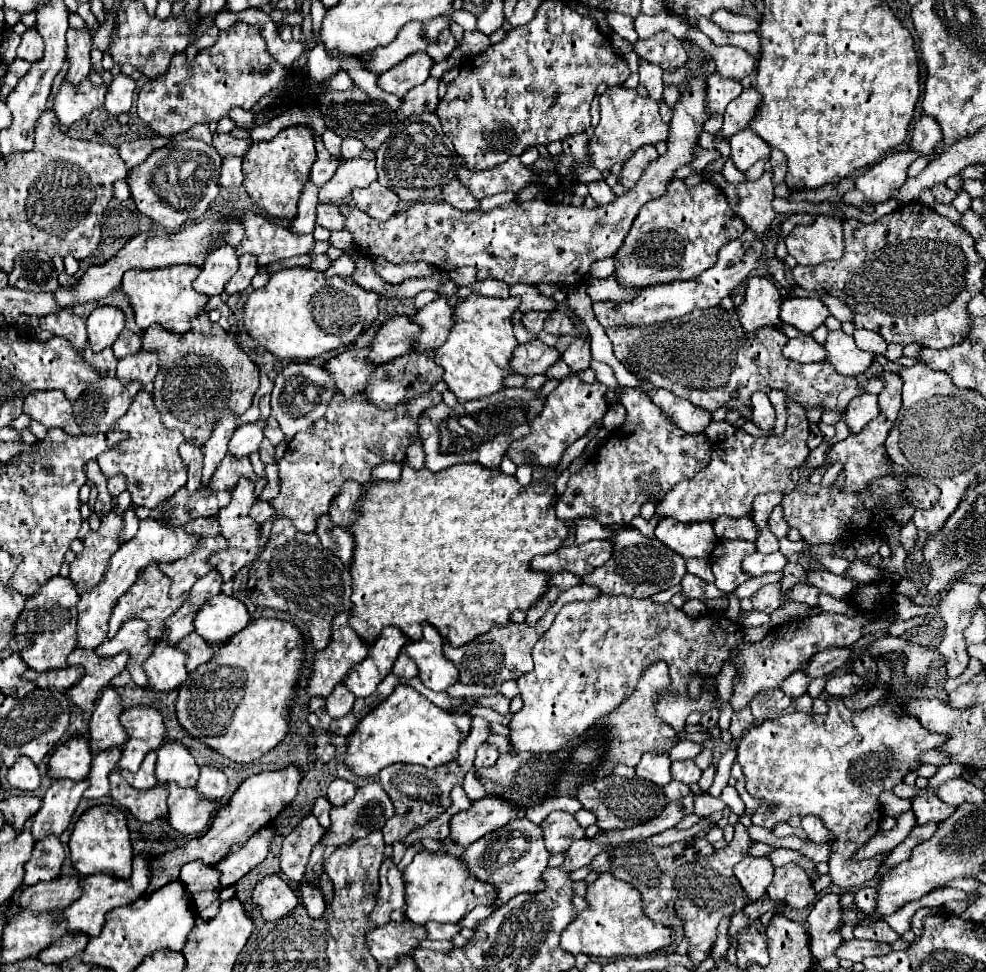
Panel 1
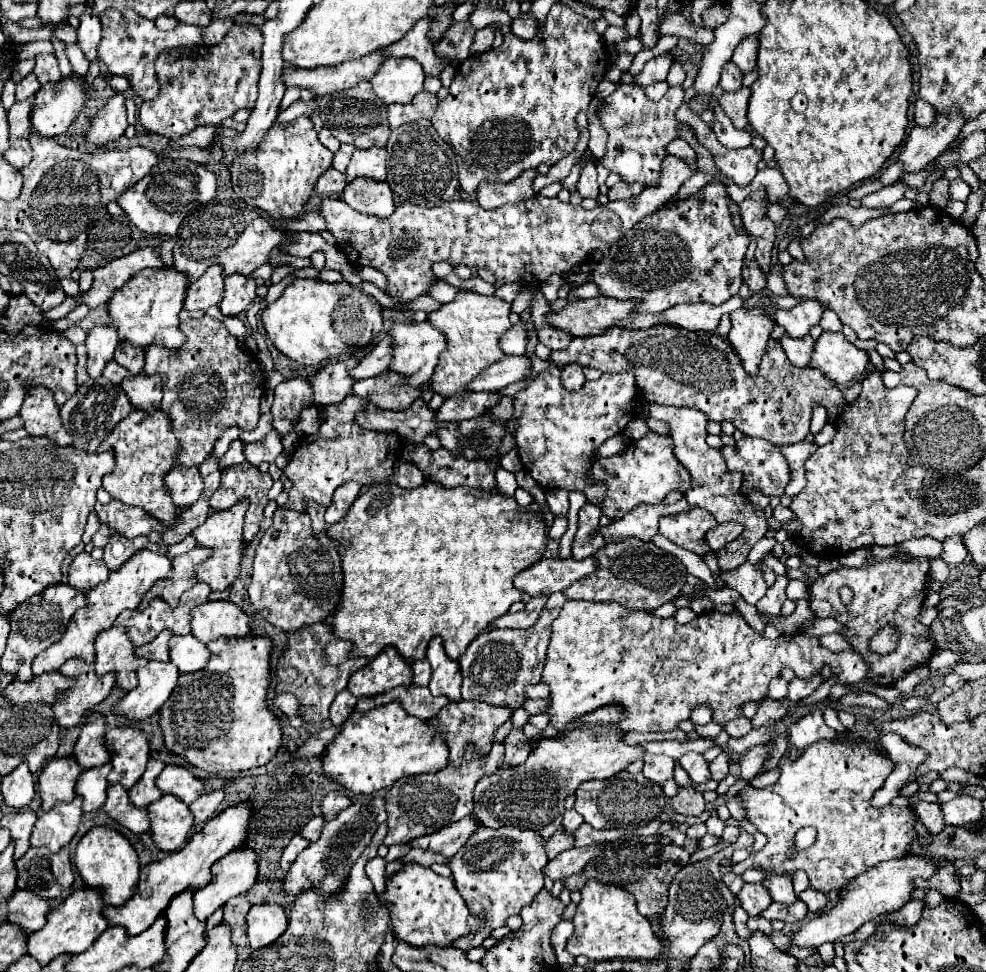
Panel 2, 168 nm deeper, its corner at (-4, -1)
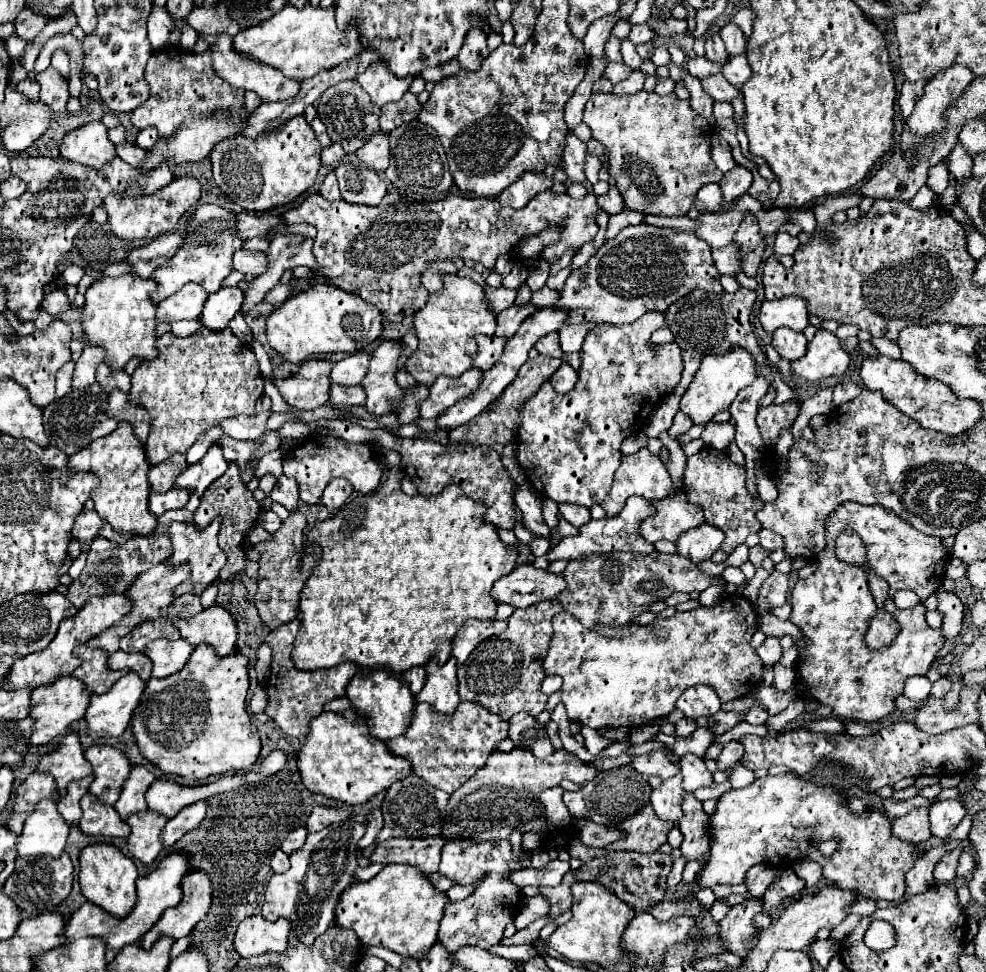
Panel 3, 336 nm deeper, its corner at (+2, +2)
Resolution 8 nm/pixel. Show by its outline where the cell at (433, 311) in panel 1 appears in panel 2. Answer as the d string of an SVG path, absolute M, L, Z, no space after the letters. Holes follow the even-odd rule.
M426 320L422 324L394 324L392 330L388 332L390 338L392 338L392 348L394 348L394 354L392 354L392 362L388 366L390 372L396 372L396 374L402 374L406 378L406 384L412 386L412 388L418 388L420 384L426 384L430 380L430 376L434 374L434 368L438 364L438 354L446 348L446 340L444 336L432 328L432 324Z

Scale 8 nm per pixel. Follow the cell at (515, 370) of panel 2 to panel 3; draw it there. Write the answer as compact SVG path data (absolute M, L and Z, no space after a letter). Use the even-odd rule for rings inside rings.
M468 369L460 377L438 377L430 389L430 397L420 403L420 417L430 419L438 417L442 409L448 409L454 405L454 401L460 401L462 397L468 397L474 389L478 389L478 381L482 381L482 369Z

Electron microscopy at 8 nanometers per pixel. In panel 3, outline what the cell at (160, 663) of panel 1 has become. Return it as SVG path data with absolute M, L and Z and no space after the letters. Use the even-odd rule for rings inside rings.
M128 671L106 693L94 695L86 711L92 739L104 735L120 737L128 729L134 709L138 709L138 701L142 701L144 689L146 681L142 681L138 673Z

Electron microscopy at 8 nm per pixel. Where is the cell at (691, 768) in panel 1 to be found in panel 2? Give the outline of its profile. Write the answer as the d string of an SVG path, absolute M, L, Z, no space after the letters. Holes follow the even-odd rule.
M688 752L688 754L684 754L684 756L680 758L680 766L688 772L692 784L704 784L704 782L712 780L708 762L704 760L702 754L696 754L696 752Z

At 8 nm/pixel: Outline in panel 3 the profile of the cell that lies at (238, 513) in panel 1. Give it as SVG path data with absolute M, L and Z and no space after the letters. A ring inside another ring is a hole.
M192 521L190 523L172 523L170 525L170 537L172 537L172 547L174 553L168 559L172 565L180 563L190 563L190 587L194 595L200 595L206 587L210 587L216 579L220 569L226 563L226 553L218 545L218 531L220 531L220 521L212 521L206 529L198 529Z

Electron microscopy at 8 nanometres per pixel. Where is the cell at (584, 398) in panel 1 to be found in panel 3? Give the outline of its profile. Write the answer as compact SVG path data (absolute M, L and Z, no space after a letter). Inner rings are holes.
M644 313L636 323L622 325L622 327L618 327L618 325L598 325L598 327L594 327L594 329L588 333L588 337L584 339L584 345L582 345L582 351L580 351L580 355L582 355L582 369L580 369L580 373L578 373L578 383L576 383L576 387L574 387L570 393L560 395L560 393L554 391L554 387L552 387L548 381L544 381L544 383L540 385L538 393L536 393L534 397L530 397L528 401L522 403L522 407L520 407L520 427L518 427L518 453L516 453L516 459L518 459L520 467L524 469L528 481L532 483L532 487L534 487L540 495L550 497L550 499L554 499L556 503L576 503L576 505L584 505L584 507L600 505L600 501L608 495L608 491L610 491L610 487L612 487L612 481L614 481L614 473L616 473L616 469L618 469L618 465L620 465L620 457L622 457L620 443L622 443L622 439L628 437L632 431L638 431L638 429L642 427L644 419L648 419L648 415L652 413L652 409L654 409L660 401L664 401L664 399L672 393L674 385L680 381L680 373L682 373L680 347L678 347L678 345L658 345L656 351L650 349L650 347L652 347L650 335L652 335L654 331L662 328L666 328L664 313Z

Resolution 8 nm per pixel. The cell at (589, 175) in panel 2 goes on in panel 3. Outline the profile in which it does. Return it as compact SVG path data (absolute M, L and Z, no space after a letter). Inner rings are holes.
M568 133L566 137L566 147L564 147L564 165L566 165L566 173L568 179L572 183L586 183L586 175L584 175L584 163L586 163L586 145L576 139L572 133Z

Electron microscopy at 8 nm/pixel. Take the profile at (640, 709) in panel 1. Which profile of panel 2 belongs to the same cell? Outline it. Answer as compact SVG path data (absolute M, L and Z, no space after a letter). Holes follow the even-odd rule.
M598 708L596 712L590 712L584 718L580 718L580 722L590 726L574 728L570 732L564 732L564 736L560 738L542 738L524 764L506 764L498 772L480 778L474 788L474 820L480 826L488 828L532 828L540 832L544 840L548 840L554 832L562 828L564 798L568 794L574 794L582 782L610 778L622 772L636 758L644 756L640 744L624 744L624 732L614 726L622 718L622 708Z

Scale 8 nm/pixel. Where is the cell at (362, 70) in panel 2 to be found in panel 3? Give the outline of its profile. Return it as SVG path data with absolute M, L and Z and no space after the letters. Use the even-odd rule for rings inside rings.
M222 33L210 49L212 49L212 67L214 67L214 71L234 87L240 87L244 91L256 91L262 97L262 101L290 99L300 91L302 83L300 81L290 81L288 77L284 77L280 73L280 69L270 69L270 65L258 65L258 61L250 61L250 57L242 57L242 53L234 53L232 37L226 35L226 33Z

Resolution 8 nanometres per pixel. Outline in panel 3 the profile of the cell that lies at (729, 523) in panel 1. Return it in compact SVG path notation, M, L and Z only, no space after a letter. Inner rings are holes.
M700 525L690 529L688 533L682 533L678 539L678 553L692 559L694 563L710 559L722 545L724 533L720 529L714 529L712 525Z

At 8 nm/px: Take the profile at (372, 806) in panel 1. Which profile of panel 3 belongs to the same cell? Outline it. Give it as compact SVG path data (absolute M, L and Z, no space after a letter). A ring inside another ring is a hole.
M354 817L340 825L328 825L318 833L310 833L302 849L290 855L290 869L286 873L274 873L264 893L262 915L270 921L286 917L292 925L292 933L306 945L312 945L328 925L334 921L334 909L344 889L356 883L354 871L358 867L356 843L364 835L366 823Z

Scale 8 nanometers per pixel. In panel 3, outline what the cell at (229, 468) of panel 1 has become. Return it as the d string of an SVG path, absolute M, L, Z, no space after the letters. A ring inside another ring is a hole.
M230 463L228 465L228 471L222 475L222 477L218 477L218 481L214 481L212 485L210 485L210 489L206 489L204 491L204 495L202 495L202 501L200 501L200 507L198 507L198 511L194 513L194 523L196 523L196 527L206 527L212 519L216 519L216 517L220 517L222 519L222 533L220 533L220 545L222 545L222 551L228 555L228 561L226 561L226 565L224 565L224 569L220 571L220 581L228 581L228 579L232 579L234 575L238 575L242 569L244 569L244 555L246 555L246 551L244 551L244 539L242 539L242 535L244 535L244 531L248 531L252 525L254 525L254 521L256 521L256 517L258 517L258 511L260 511L260 505L258 505L258 501L252 497L252 491L246 487L246 483L242 481L242 475L240 475L240 471L238 471L238 467L234 465L234 463Z

